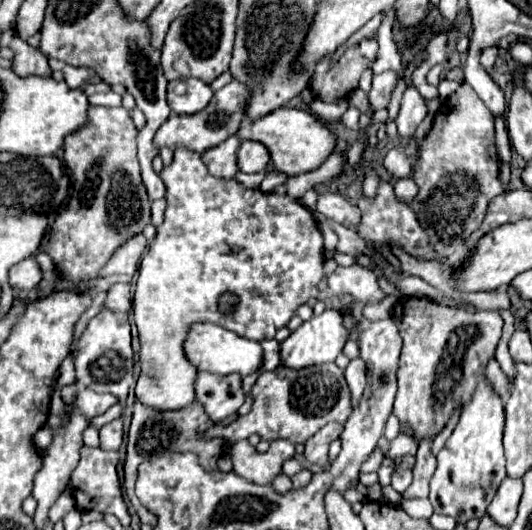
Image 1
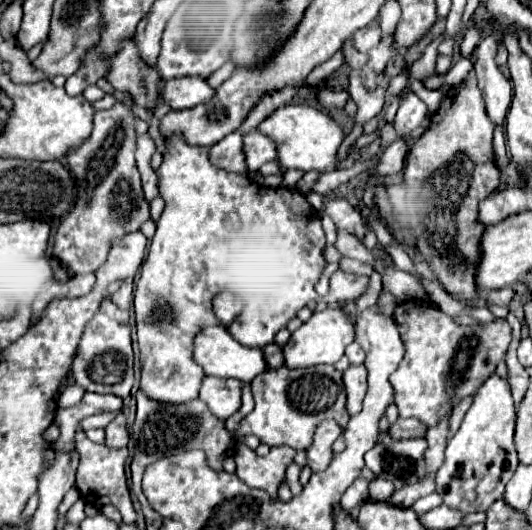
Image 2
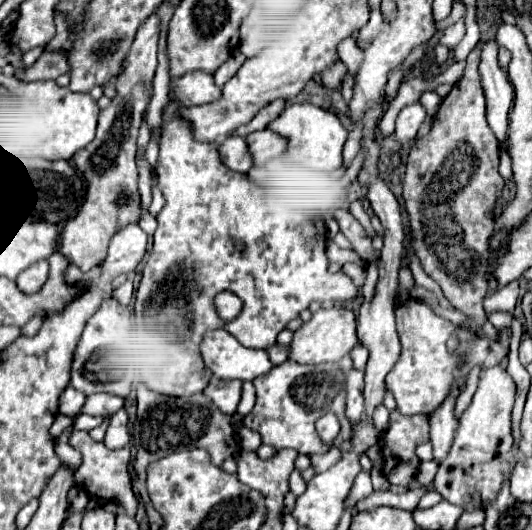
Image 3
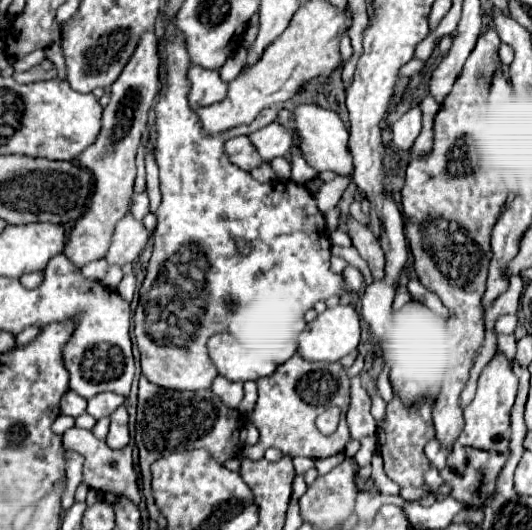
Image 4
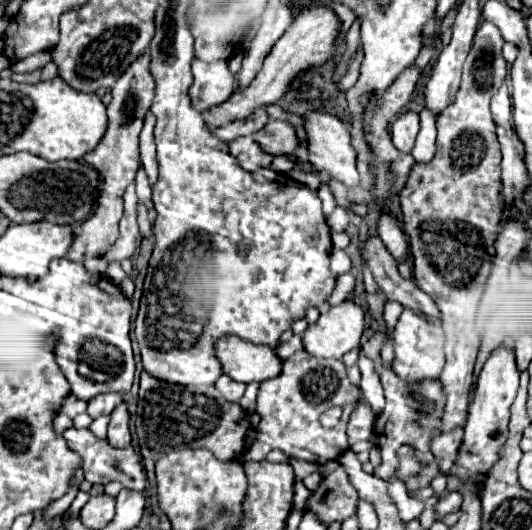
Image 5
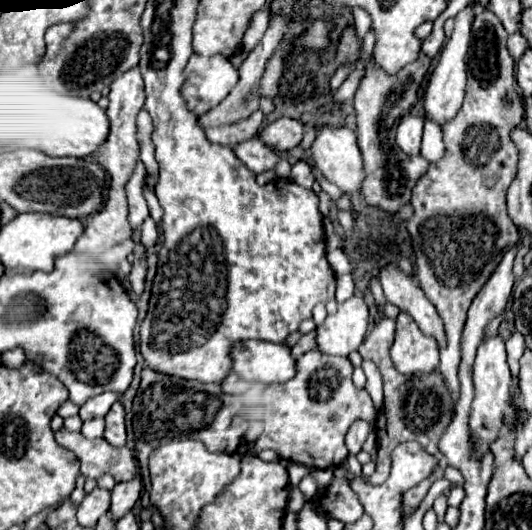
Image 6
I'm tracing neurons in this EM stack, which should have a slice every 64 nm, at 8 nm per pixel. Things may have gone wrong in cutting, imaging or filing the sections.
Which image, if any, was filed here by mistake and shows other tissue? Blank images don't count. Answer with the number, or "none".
none

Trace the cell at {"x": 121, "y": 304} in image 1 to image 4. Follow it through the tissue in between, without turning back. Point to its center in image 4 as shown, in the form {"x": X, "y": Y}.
{"x": 127, "y": 289}

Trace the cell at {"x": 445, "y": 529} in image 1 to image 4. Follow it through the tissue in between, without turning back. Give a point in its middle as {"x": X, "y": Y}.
{"x": 439, "y": 517}

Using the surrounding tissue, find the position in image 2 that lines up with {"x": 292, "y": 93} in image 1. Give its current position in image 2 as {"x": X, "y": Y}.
{"x": 290, "y": 90}

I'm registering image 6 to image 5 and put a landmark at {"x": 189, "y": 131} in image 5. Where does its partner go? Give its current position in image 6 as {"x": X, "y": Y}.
{"x": 188, "y": 133}

